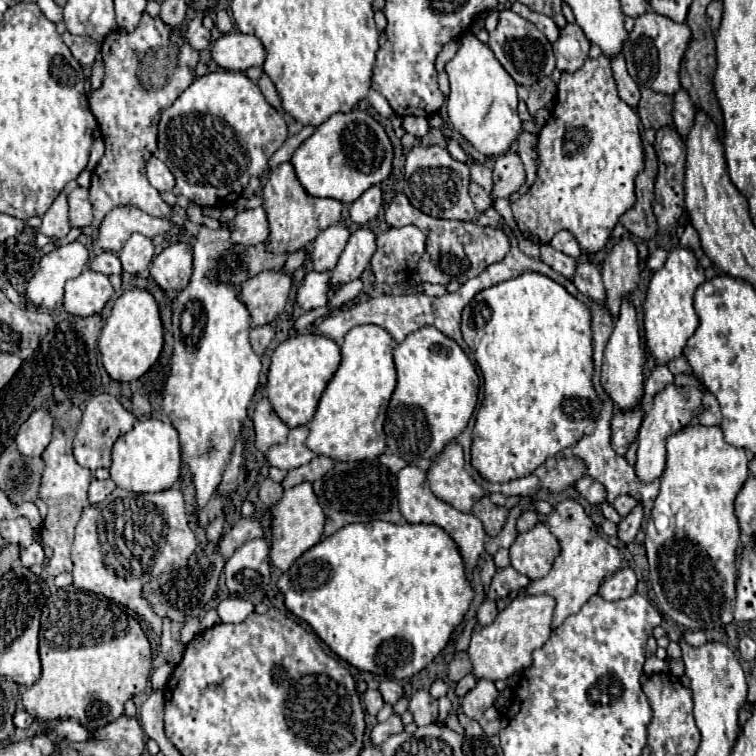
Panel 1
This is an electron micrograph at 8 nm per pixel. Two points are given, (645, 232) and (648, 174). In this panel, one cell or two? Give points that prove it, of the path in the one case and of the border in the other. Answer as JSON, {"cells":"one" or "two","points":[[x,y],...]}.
{"cells":"one","points":[[639,212]]}

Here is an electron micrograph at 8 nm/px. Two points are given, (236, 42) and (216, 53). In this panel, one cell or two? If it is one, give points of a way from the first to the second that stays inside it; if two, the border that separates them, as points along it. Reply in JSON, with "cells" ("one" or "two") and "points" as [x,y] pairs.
{"cells":"one","points":[[224,46]]}

